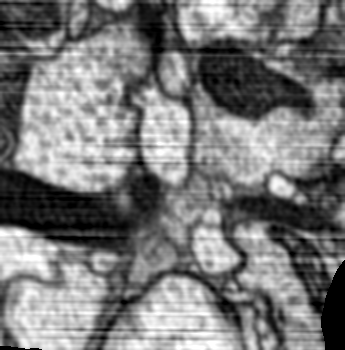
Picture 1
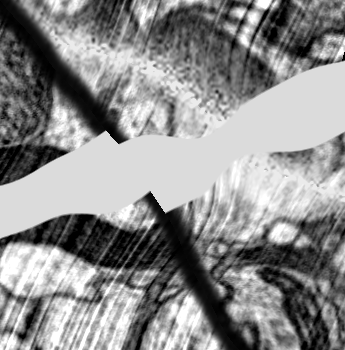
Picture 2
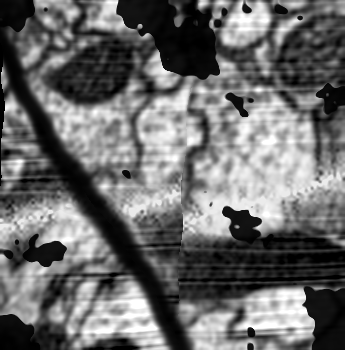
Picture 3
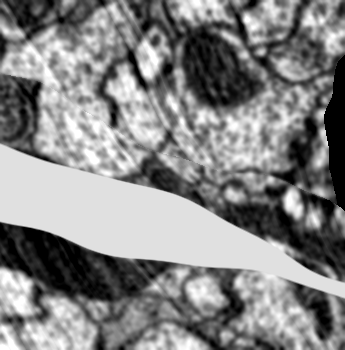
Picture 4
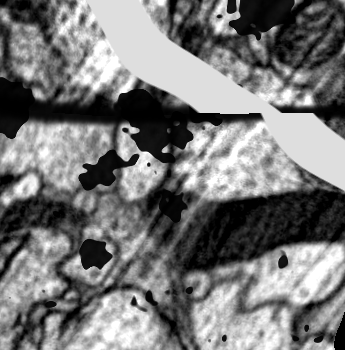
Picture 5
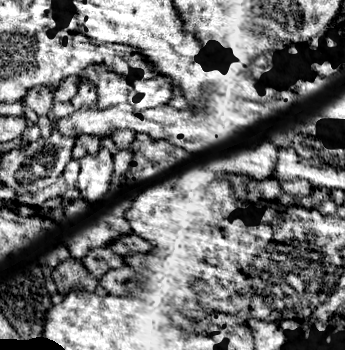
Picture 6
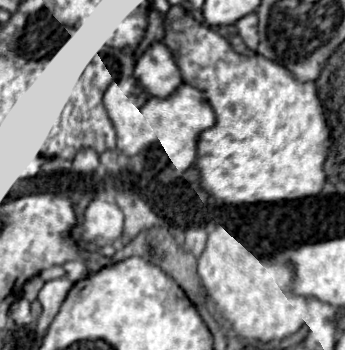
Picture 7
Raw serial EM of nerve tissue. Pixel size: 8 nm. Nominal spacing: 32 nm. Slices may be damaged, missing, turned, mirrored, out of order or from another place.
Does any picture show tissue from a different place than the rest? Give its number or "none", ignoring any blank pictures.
6

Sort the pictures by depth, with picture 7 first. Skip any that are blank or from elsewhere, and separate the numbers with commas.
7, 4, 3, 5, 1, 2

